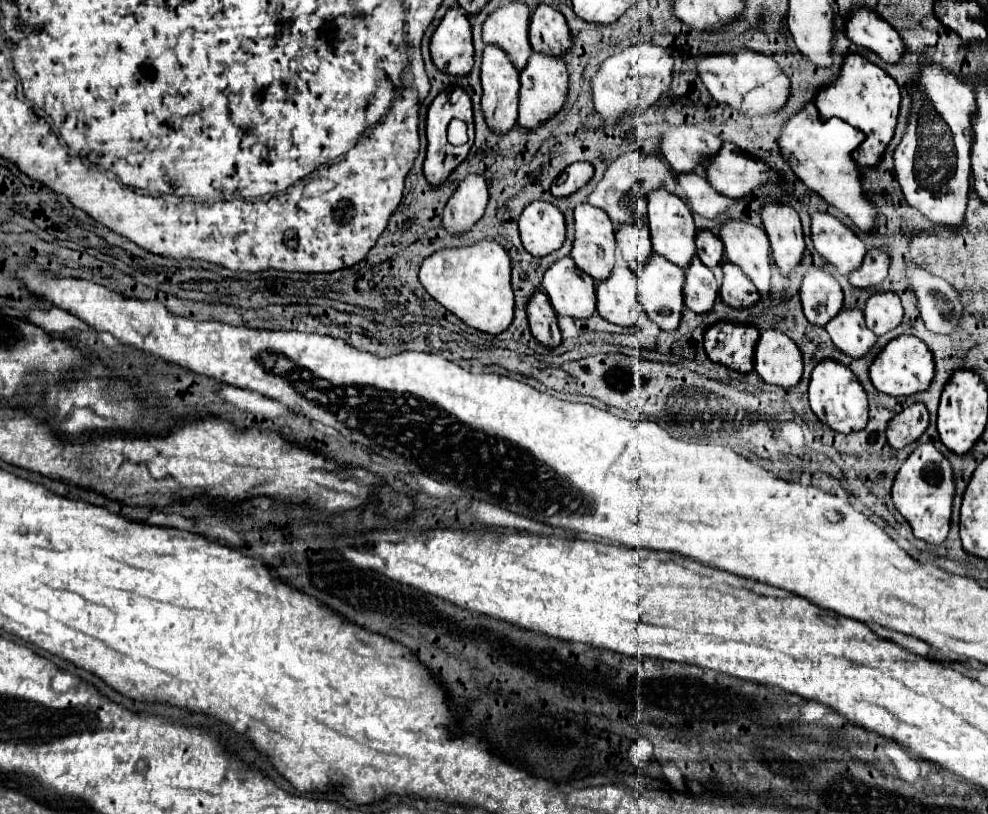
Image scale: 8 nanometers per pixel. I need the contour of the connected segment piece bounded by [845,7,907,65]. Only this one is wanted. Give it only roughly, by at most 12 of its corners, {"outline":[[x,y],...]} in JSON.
{"outline":[[867,7],[853,9],[845,33],[897,65],[907,53],[899,33]]}

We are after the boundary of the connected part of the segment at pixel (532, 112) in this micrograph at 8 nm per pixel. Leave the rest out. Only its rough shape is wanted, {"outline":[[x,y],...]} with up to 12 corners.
{"outline":[[533,53],[521,71],[519,119],[531,131],[563,109],[561,57]]}

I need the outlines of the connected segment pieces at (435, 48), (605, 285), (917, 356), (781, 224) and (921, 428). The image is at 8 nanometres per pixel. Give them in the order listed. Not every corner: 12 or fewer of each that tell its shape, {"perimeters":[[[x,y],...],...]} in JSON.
{"perimeters":[[[449,9],[431,37],[431,61],[463,77],[473,65],[471,25]],[[615,267],[597,283],[597,311],[615,325],[639,317],[637,279]],[[913,335],[887,343],[873,385],[907,397],[931,387],[931,349]],[[787,203],[763,207],[763,229],[781,277],[803,261],[799,215]],[[913,403],[889,421],[893,449],[919,439],[929,425],[923,403]]]}

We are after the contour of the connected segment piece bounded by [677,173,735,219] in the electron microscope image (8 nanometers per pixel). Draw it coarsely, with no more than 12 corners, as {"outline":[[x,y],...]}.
{"outline":[[697,173],[677,175],[691,211],[715,219],[735,203]]}

